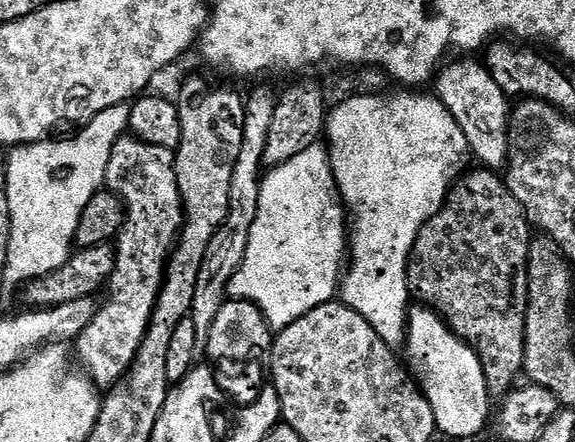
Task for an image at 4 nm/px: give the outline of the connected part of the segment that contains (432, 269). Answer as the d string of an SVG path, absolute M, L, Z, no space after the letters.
M478 168L470 173L462 175L448 191L446 201L437 216L431 217L421 228L417 240L413 246L411 258L407 262L407 289L412 295L419 297L418 301L425 307L430 307L442 315L443 320L454 330L457 337L467 342L479 354L483 362L485 380L487 381L490 397L502 400L514 390L514 377L523 372L525 360L525 316L527 315L527 257L533 237L533 230L527 219L527 212L520 201L513 196L507 187L506 181L489 168Z

